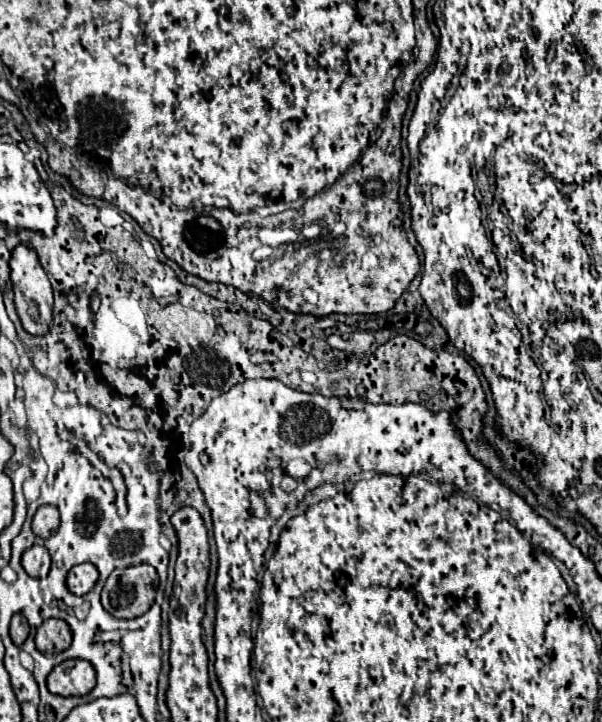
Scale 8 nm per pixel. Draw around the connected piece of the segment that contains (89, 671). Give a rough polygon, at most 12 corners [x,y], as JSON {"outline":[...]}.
{"outline":[[70,658],[48,676],[48,690],[84,696],[96,686],[88,660]]}

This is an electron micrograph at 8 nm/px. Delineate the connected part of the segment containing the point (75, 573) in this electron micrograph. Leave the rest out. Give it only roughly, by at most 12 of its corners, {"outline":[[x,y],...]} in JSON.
{"outline":[[76,564],[66,584],[76,596],[84,596],[98,580],[94,564]]}

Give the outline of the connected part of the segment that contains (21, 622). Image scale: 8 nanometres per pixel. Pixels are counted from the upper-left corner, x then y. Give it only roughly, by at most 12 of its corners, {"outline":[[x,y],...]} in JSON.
{"outline":[[14,614],[10,622],[10,638],[22,646],[30,632],[28,620]]}

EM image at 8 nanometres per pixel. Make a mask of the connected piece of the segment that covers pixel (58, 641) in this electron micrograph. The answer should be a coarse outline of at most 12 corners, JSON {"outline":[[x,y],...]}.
{"outline":[[50,618],[36,632],[36,648],[60,654],[72,644],[64,620]]}

